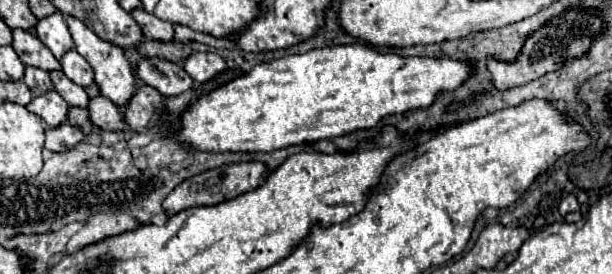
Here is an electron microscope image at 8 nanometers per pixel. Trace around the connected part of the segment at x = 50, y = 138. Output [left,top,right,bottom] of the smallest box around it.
[45,125,85,153]

